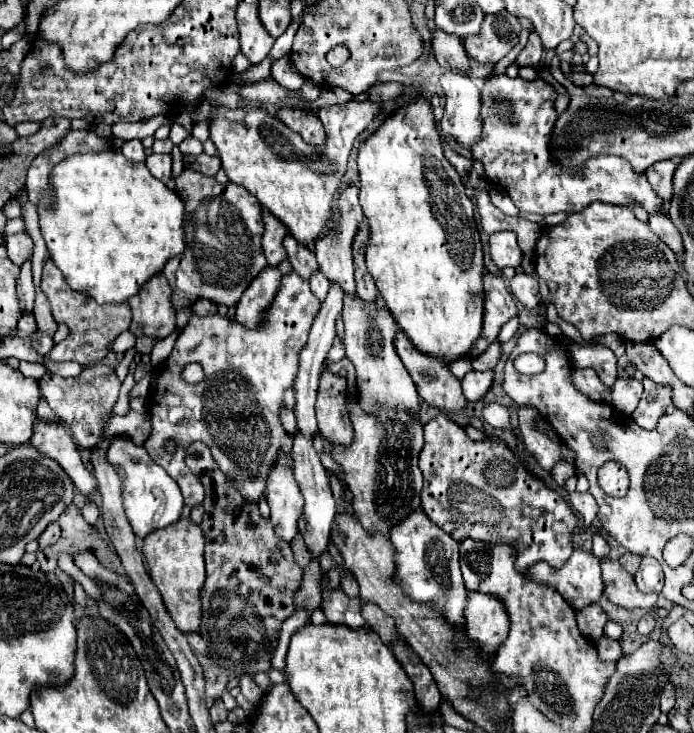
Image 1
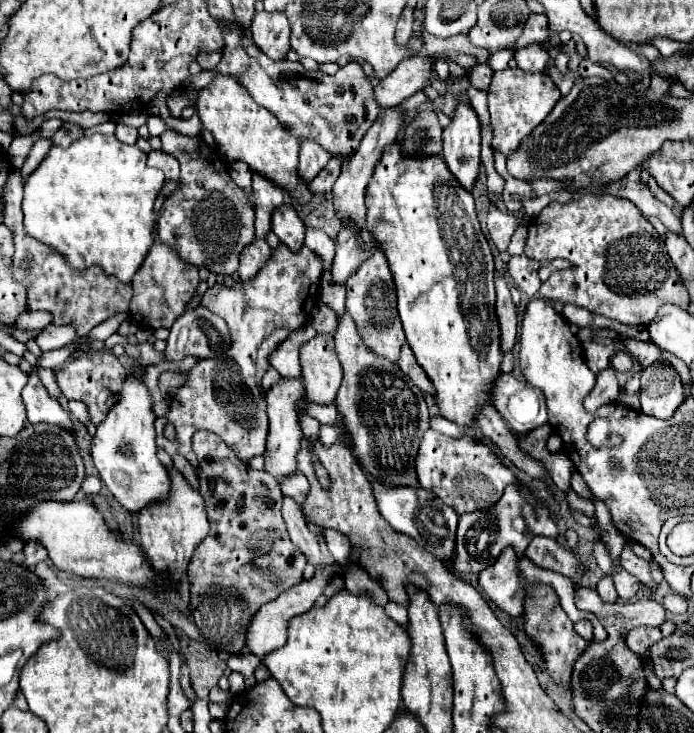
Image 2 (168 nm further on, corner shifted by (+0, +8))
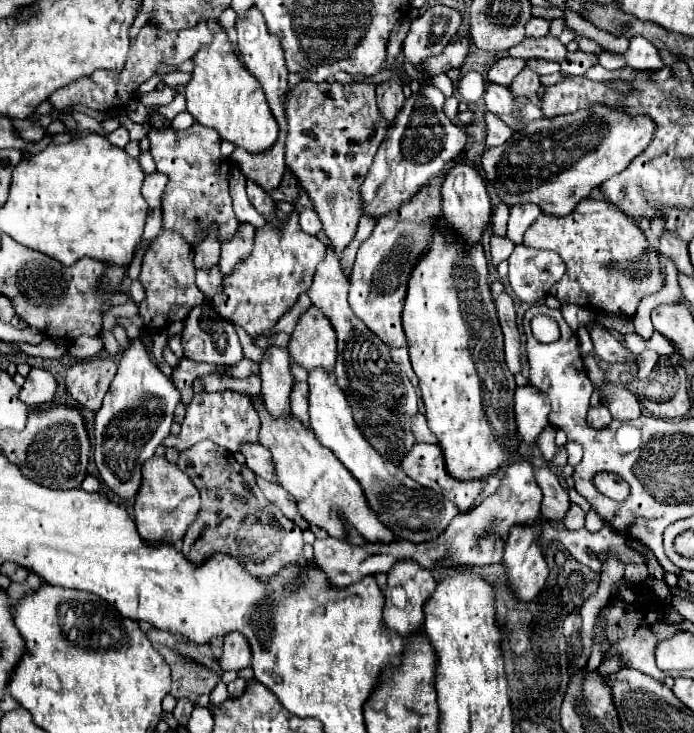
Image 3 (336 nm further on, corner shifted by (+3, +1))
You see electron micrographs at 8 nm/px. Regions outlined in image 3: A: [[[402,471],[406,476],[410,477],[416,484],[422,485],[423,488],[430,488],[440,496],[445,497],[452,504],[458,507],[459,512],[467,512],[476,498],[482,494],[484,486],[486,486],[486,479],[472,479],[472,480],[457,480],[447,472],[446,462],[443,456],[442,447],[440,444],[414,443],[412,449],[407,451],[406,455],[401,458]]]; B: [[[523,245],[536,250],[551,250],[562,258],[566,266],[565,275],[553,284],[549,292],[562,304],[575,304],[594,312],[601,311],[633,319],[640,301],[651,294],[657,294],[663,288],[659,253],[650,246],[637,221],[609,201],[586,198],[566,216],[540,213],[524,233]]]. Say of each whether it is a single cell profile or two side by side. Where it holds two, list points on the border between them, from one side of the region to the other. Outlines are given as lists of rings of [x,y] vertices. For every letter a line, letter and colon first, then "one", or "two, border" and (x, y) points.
A: one
B: one

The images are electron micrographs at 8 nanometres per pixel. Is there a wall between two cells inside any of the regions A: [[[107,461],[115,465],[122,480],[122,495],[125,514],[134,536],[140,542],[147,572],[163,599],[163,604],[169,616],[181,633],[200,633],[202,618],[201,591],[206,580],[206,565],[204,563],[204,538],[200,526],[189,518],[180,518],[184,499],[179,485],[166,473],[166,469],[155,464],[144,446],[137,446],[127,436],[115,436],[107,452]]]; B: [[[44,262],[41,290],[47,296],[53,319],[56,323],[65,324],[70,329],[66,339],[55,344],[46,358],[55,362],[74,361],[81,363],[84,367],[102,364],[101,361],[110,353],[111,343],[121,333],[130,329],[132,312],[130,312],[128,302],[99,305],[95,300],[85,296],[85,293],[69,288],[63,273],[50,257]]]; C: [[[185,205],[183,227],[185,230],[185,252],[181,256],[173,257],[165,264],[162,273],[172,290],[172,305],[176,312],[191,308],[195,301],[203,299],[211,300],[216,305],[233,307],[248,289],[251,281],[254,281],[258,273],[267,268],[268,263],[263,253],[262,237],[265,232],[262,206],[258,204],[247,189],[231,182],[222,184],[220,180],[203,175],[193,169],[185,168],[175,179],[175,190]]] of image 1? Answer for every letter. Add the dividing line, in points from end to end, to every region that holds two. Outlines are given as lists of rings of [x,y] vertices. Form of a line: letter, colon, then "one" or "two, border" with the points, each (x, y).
A: two, border (179, 517), (166, 527), (158, 528), (151, 532), (140, 542)
B: one
C: one

